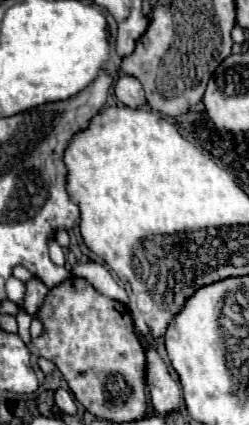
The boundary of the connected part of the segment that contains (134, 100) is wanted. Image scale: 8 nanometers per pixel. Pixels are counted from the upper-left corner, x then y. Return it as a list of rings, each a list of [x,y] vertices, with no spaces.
[[[121,75],[115,81],[115,95],[121,103],[125,103],[127,107],[133,107],[133,109],[145,105],[145,91],[143,91],[141,83],[137,81],[137,77]]]

